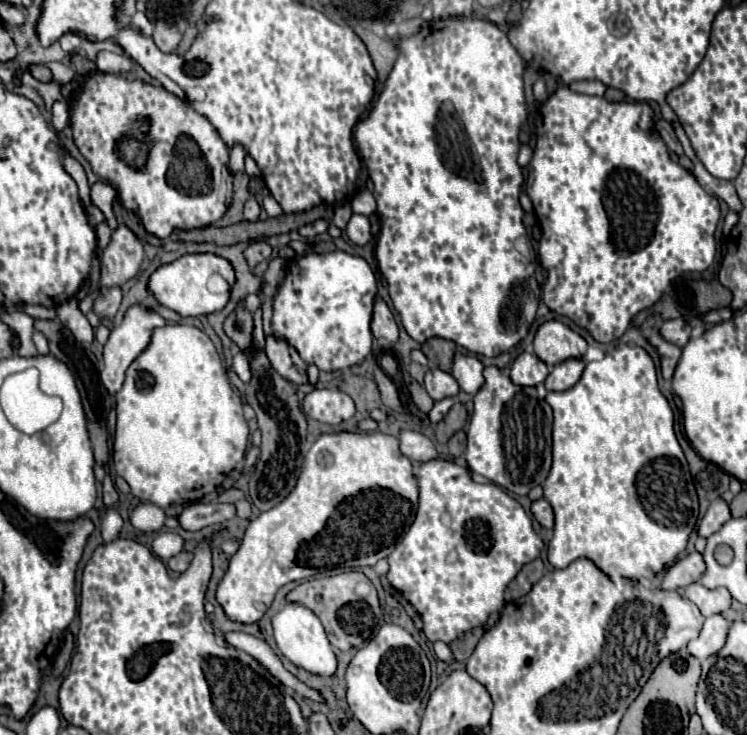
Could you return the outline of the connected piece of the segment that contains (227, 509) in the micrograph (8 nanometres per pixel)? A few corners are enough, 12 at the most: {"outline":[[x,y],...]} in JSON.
{"outline":[[191,503],[183,529],[199,531],[235,517],[233,503]]}

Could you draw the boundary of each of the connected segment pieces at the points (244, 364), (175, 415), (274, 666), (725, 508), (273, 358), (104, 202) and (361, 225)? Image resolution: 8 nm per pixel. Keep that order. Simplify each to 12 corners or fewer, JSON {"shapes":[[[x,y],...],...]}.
{"shapes":[[[241,351],[233,357],[233,371],[245,381],[249,359]],[[155,327],[115,395],[115,471],[215,491],[249,427],[213,341]],[[241,631],[225,639],[263,663],[279,683],[297,695],[323,703],[319,691],[289,673],[267,641]],[[713,501],[699,525],[699,535],[713,535],[731,519],[729,503]],[[267,335],[265,353],[279,375],[307,383],[307,363],[295,347]],[[99,181],[91,185],[93,203],[105,213],[107,225],[117,227],[111,209],[117,191]],[[351,215],[347,237],[355,245],[367,245],[371,225],[365,215]]]}

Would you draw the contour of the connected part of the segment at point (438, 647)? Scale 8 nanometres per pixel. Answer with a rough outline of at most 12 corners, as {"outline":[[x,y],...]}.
{"outline":[[442,641],[434,643],[434,651],[438,659],[454,662],[448,644]]}

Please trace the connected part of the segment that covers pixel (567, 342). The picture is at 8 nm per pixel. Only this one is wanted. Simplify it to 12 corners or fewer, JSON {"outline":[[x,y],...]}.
{"outline":[[555,319],[537,329],[535,355],[547,365],[583,359],[587,341]]}

